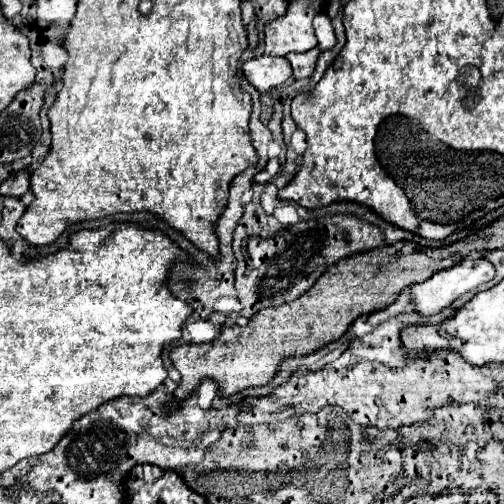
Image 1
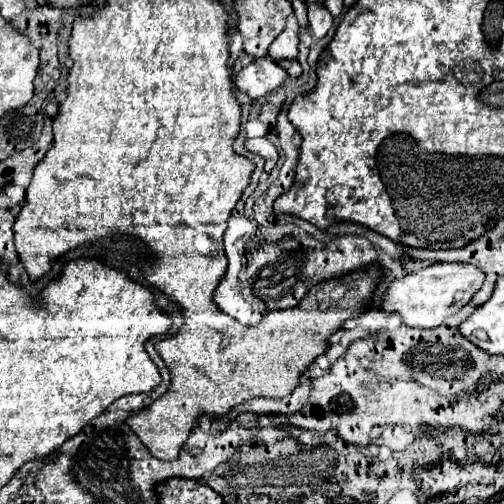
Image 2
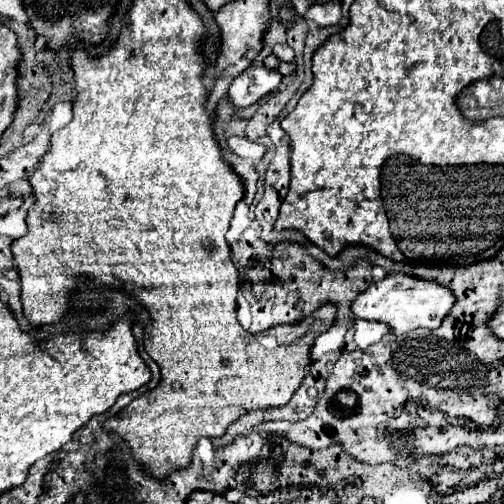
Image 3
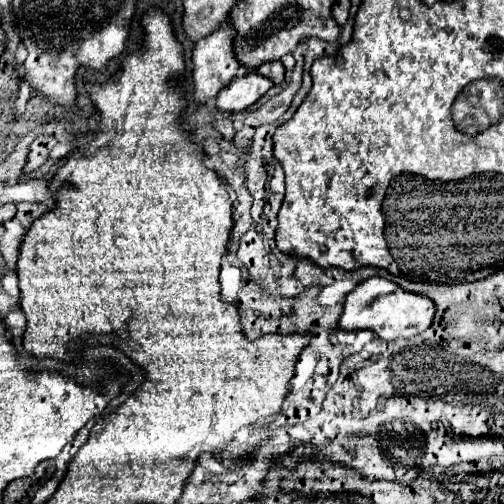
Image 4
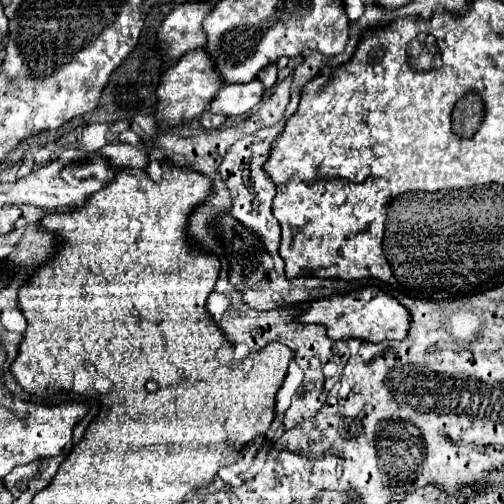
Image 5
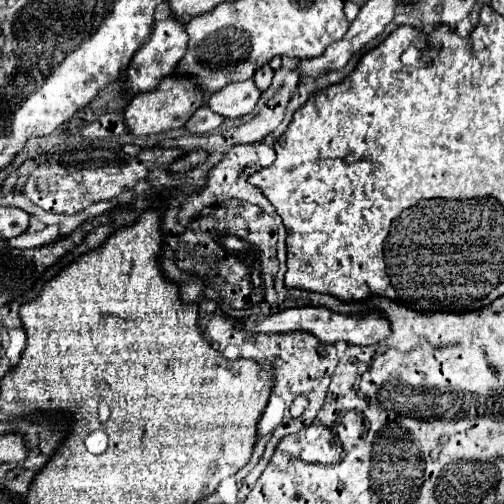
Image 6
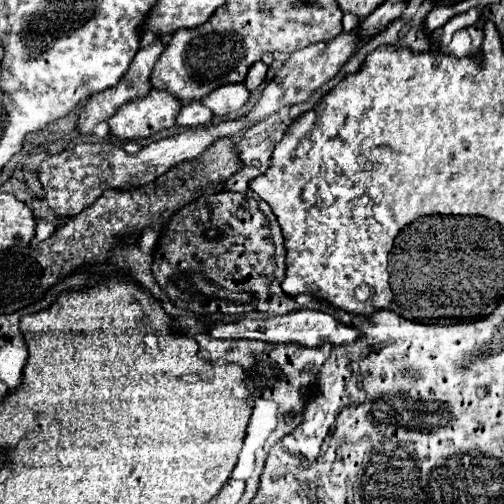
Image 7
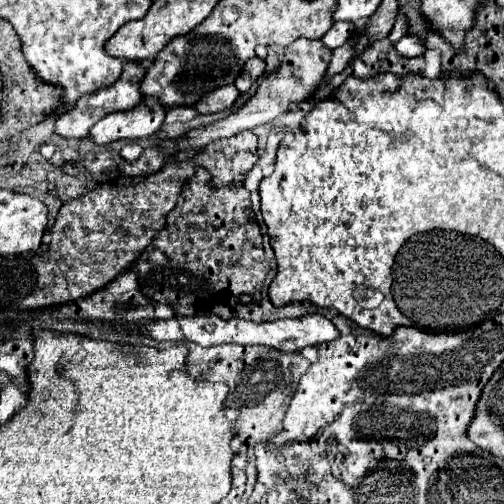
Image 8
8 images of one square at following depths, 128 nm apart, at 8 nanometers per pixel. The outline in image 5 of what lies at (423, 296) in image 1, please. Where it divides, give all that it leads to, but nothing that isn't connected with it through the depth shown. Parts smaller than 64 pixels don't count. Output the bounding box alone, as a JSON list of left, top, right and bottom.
[296,288,410,342]

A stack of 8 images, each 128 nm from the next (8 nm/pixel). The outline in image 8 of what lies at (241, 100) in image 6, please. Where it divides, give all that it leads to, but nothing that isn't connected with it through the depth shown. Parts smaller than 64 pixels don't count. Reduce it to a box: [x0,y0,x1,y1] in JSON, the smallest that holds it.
[196,84,240,114]

